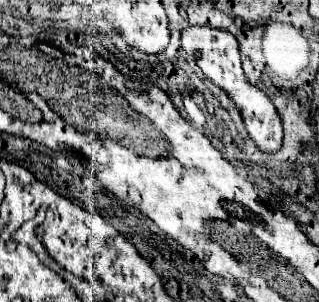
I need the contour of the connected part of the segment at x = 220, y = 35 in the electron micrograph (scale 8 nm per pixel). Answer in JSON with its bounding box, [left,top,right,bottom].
[182,26,284,155]

